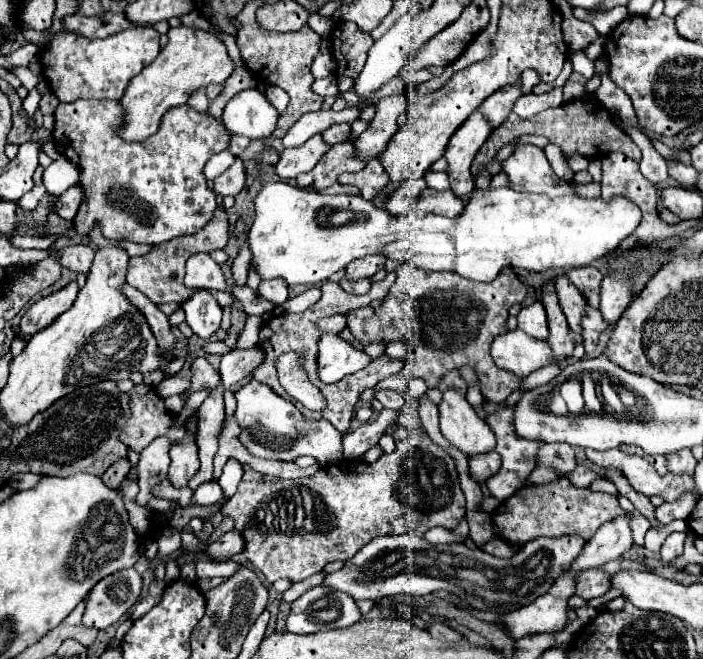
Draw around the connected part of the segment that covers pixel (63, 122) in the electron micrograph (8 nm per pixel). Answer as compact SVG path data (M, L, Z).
M74 101L74 103L60 103L54 117L54 145L56 149L66 155L70 161L78 163L82 177L80 185L84 187L84 201L74 217L74 229L82 235L90 233L90 229L100 223L104 237L132 241L132 243L146 243L146 245L160 245L174 237L194 235L200 231L216 211L216 197L214 191L206 185L204 165L206 161L228 147L230 133L226 127L212 115L202 115L192 107L172 107L168 115L164 115L164 127L152 139L144 143L124 143L118 135L118 123L122 107L118 101Z

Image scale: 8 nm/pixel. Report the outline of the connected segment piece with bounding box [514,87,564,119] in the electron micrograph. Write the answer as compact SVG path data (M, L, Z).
M554 87L550 93L544 93L544 95L522 95L516 103L514 103L514 113L520 117L520 119L530 119L532 115L544 111L544 109L550 109L550 107L560 107L564 101L562 101L562 89L560 87Z

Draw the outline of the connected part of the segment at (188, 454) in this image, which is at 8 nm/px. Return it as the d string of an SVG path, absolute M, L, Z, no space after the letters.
M197 415L186 424L186 435L184 441L174 443L170 447L170 471L168 479L174 487L186 487L188 481L198 473L200 469L200 459L194 442L195 425L198 422Z

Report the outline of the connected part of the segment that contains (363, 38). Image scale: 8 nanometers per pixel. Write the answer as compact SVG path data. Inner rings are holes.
M342 21L334 29L330 43L332 43L332 55L334 55L336 63L338 63L336 75L338 77L348 75L348 77L356 79L360 75L360 71L364 69L368 49L374 43L372 35L360 31L356 27L356 23Z

